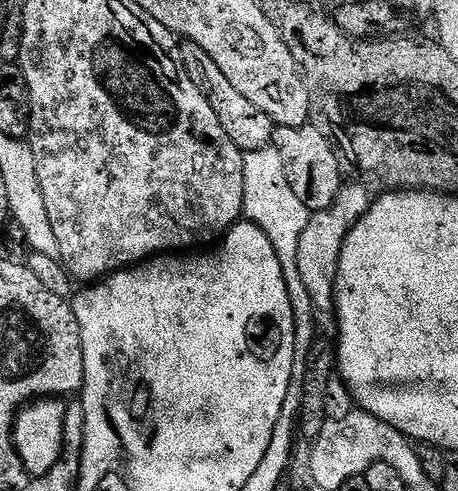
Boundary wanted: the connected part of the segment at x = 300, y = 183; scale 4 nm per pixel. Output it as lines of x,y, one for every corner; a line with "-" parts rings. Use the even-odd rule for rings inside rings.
310,125
304,127
274,126
271,145
283,160
283,173
287,173
287,185
291,185
291,193
295,193
299,201
303,201
303,205
310,213
326,211
333,204
343,186
342,160
328,134
321,127

